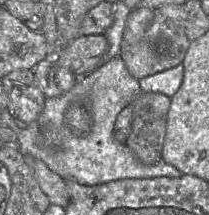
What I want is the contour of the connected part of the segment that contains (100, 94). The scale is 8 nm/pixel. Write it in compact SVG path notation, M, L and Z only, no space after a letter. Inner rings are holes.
M120 55L106 59L96 70L90 74L80 77L74 87L68 92L57 96L45 98L45 105L36 124L27 126L18 134L19 151L25 157L31 155L41 159L46 165L64 180L72 179L82 185L92 186L107 183L120 179L150 179L155 177L177 178L183 174L175 167L165 163L162 159L154 165L144 165L139 162L126 144L116 141L113 135L115 120L119 112L131 104L141 93L139 80L135 79L128 72ZM72 103L84 104L89 108L92 116L92 126L85 135L76 135L67 126L64 113Z

